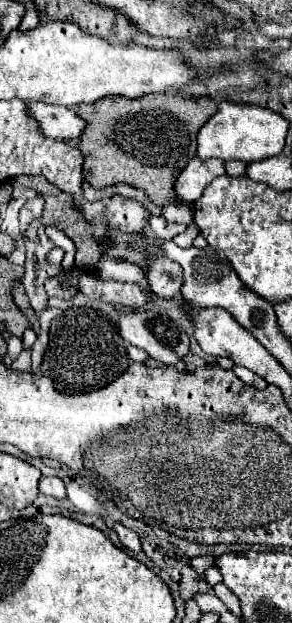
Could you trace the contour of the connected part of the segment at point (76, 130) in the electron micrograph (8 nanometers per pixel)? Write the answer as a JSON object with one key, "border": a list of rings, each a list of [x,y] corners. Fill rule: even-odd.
{"border":[[[29,102],[31,116],[39,122],[39,128],[49,138],[71,140],[79,138],[85,130],[85,120],[75,114],[75,110],[65,106],[51,106],[45,102]]]}

